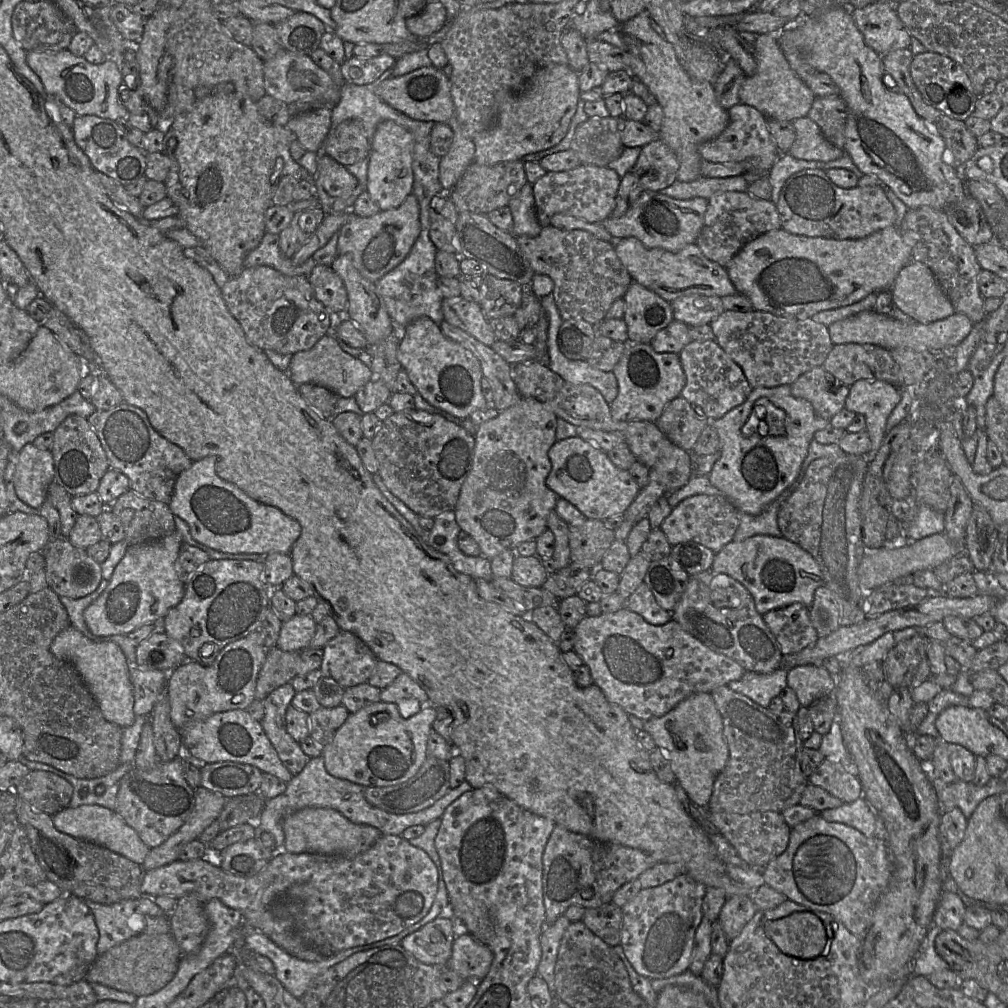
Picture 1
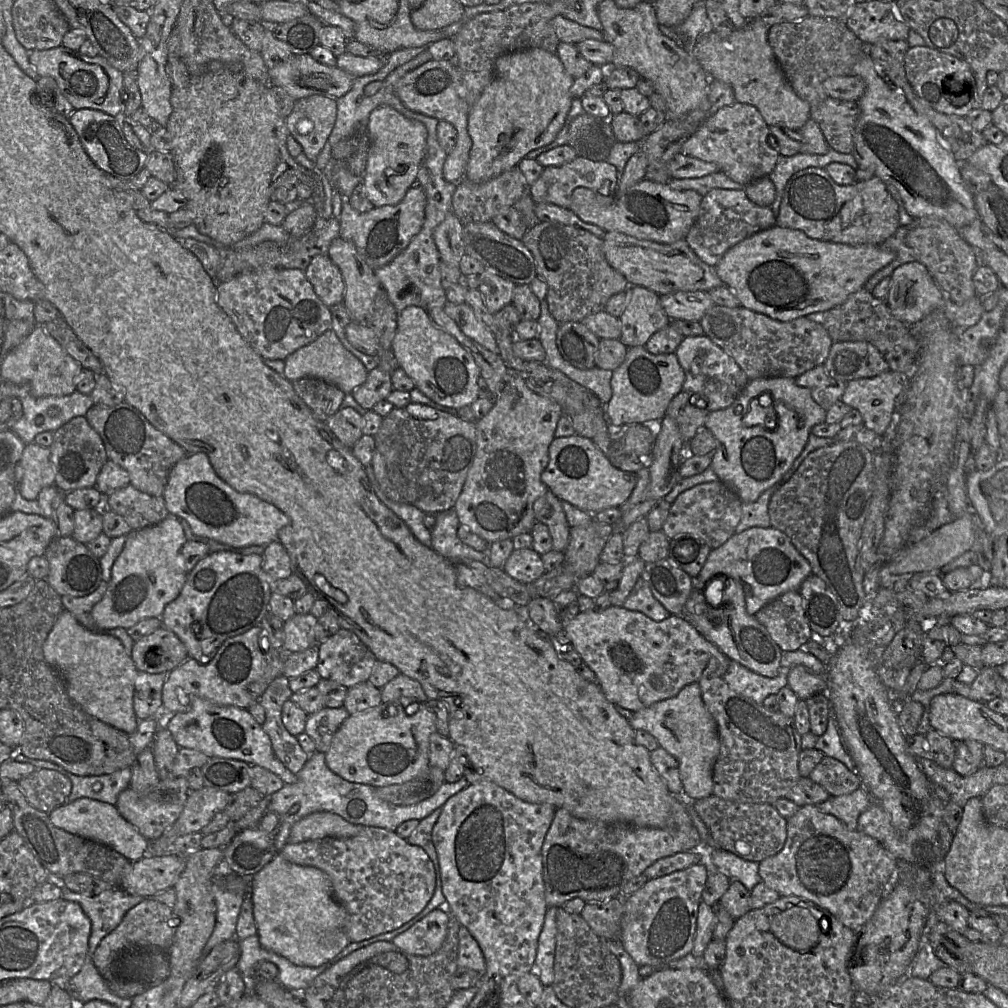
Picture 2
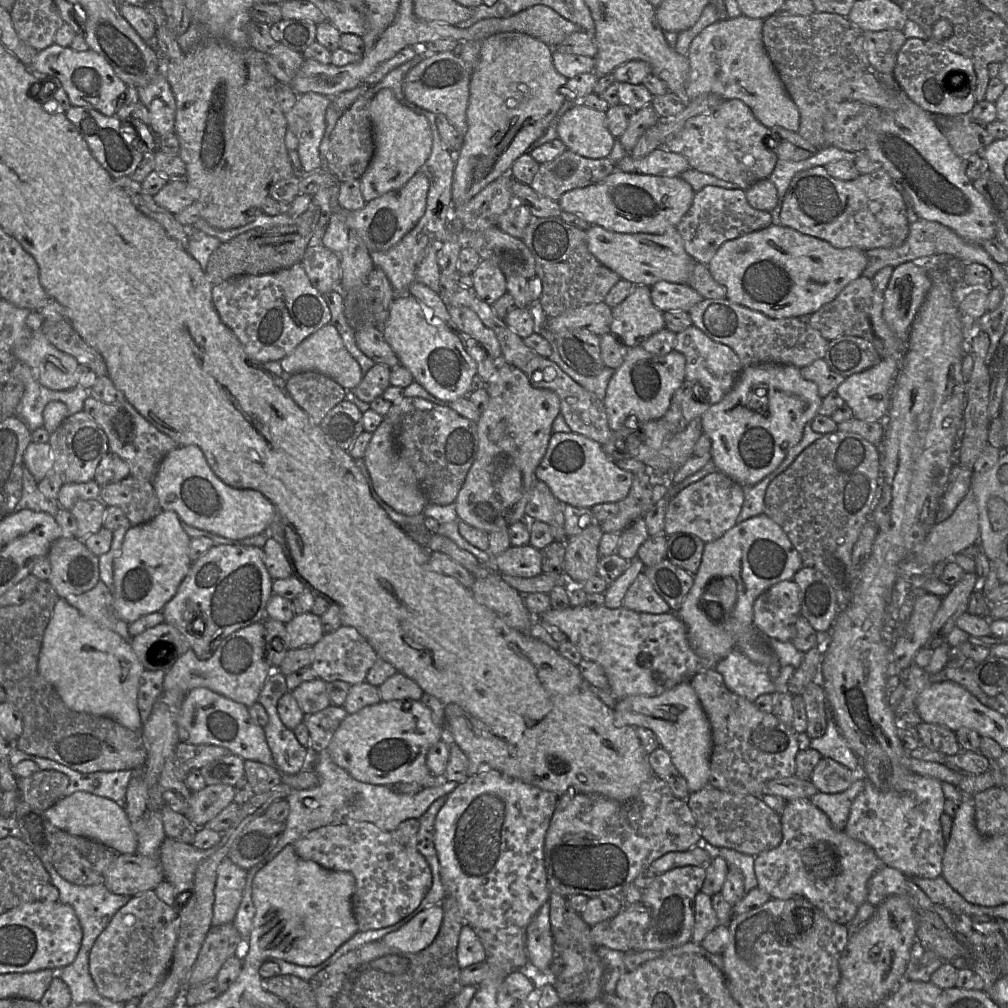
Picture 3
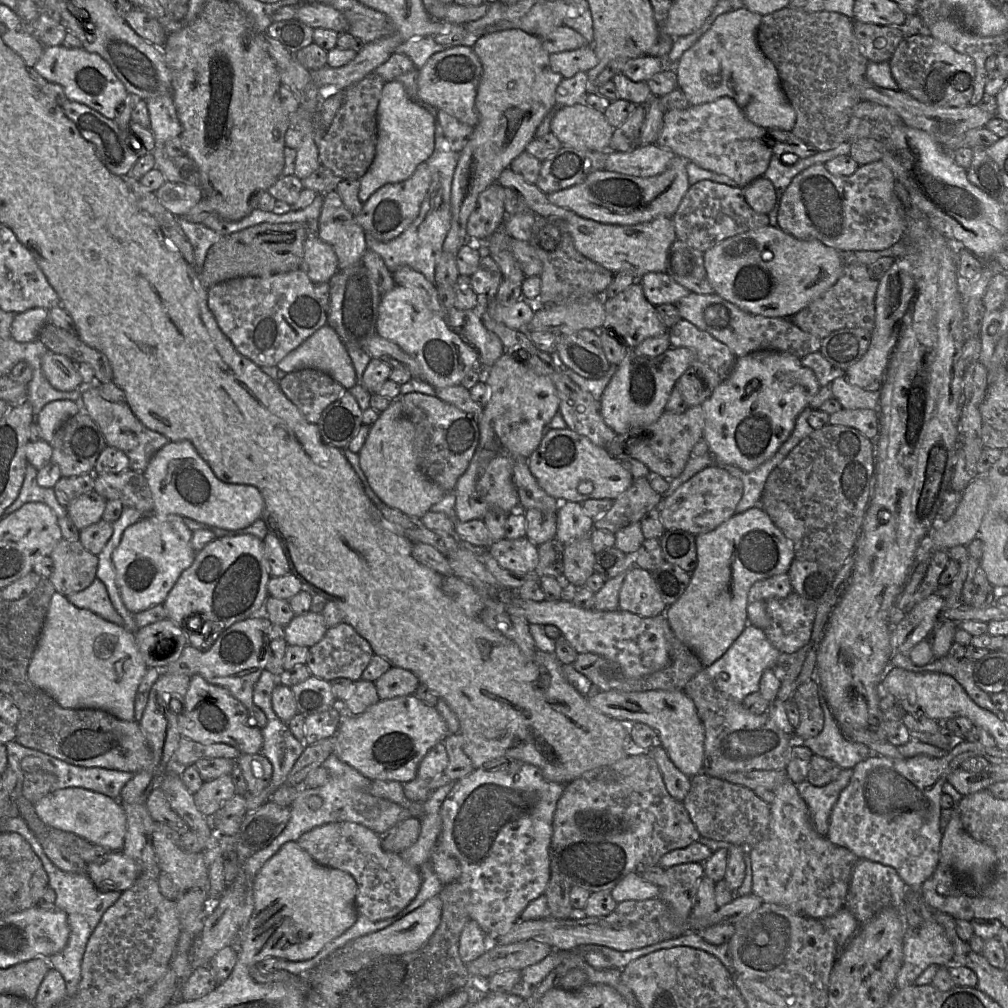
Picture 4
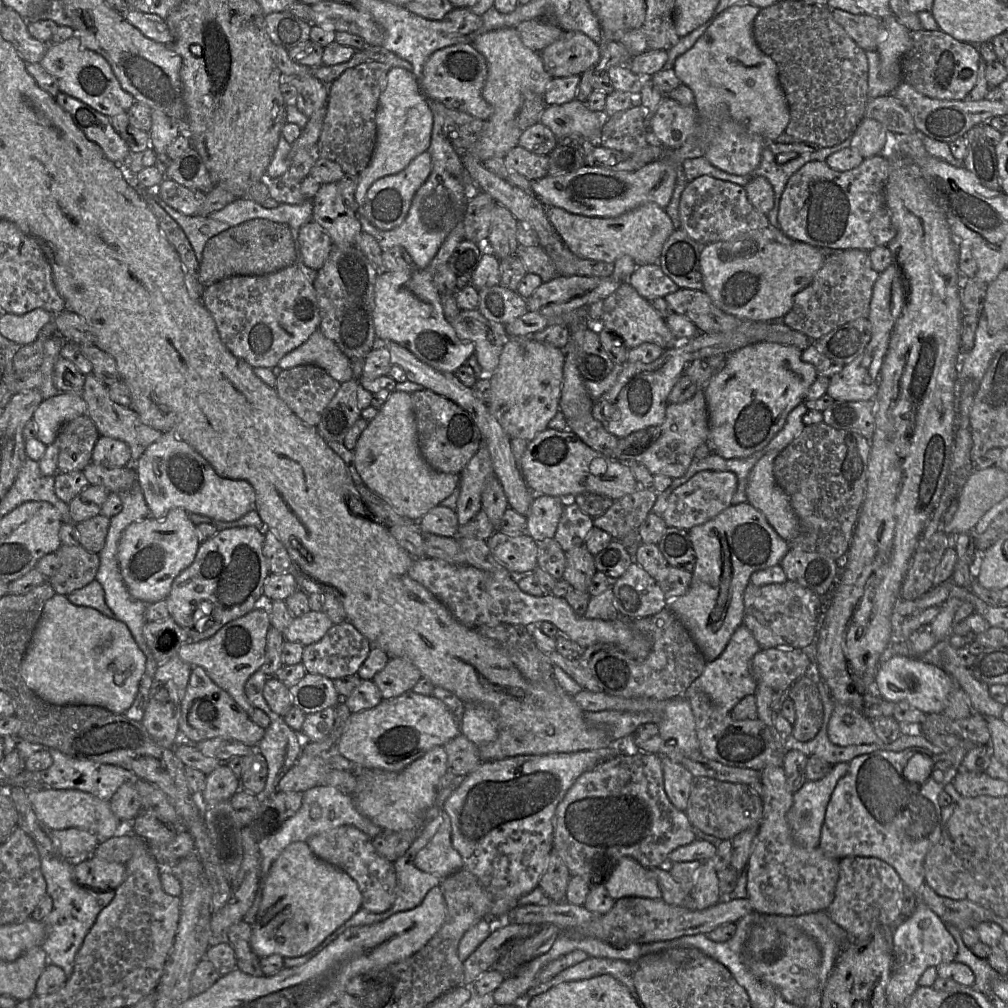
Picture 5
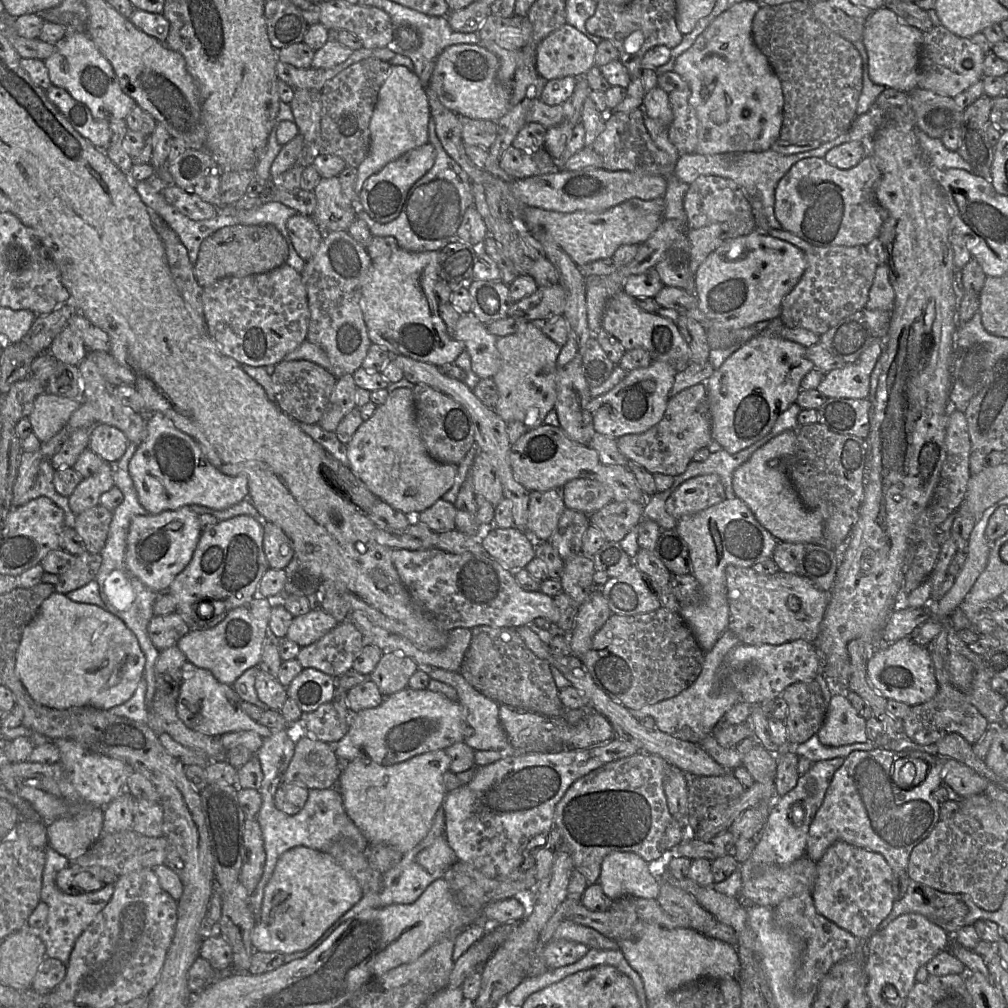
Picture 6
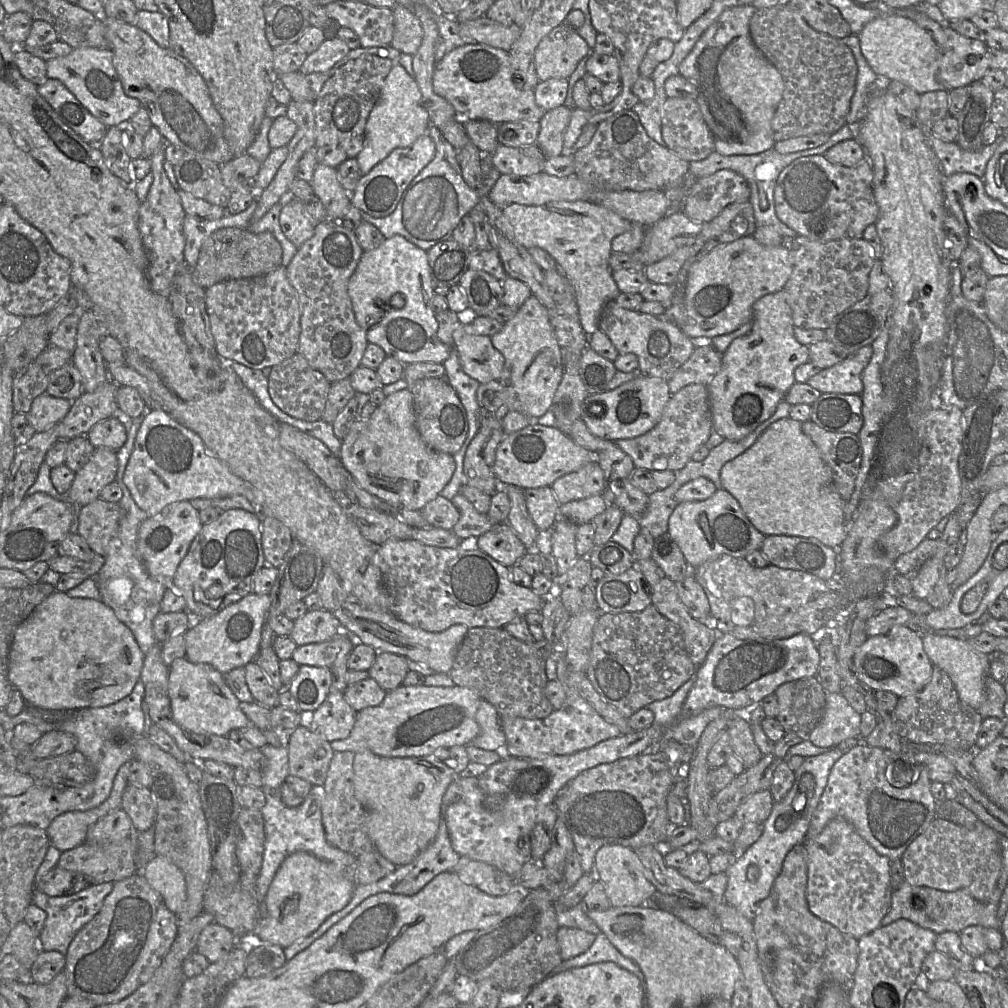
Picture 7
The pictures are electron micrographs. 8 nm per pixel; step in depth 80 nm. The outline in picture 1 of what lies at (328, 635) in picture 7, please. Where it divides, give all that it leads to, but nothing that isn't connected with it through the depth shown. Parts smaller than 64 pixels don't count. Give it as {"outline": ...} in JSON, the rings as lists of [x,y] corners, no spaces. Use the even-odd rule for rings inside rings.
{"outline":[[[294,615],[282,622],[276,647],[283,651],[301,651],[309,647],[317,628],[311,615]]]}

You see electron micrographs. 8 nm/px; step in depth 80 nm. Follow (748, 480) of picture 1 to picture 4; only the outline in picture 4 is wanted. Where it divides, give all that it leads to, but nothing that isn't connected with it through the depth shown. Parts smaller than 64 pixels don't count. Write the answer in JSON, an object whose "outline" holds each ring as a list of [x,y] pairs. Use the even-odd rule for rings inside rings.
{"outline":[[[762,350],[737,358],[729,377],[719,384],[702,404],[704,412],[703,438],[709,444],[710,453],[721,463],[734,465],[746,472],[753,471],[758,466],[769,460],[778,451],[780,446],[789,438],[795,427],[798,415],[802,410],[810,405],[812,398],[817,394],[819,389],[820,386],[814,372],[810,368],[802,365],[801,360],[790,353]]]}

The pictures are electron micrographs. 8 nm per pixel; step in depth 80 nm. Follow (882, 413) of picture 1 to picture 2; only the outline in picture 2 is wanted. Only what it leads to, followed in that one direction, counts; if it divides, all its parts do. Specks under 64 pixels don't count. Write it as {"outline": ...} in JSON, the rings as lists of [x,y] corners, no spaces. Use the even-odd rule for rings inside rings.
{"outline":[[[892,370],[874,377],[851,380],[846,383],[841,400],[859,411],[868,429],[883,437],[896,409],[896,400],[908,381],[903,373]]]}

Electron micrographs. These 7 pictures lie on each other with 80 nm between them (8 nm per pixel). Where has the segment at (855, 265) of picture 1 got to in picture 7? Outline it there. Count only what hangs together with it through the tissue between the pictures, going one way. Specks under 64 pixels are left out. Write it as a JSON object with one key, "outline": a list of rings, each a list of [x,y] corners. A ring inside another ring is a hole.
{"outline":[[[753,236],[721,244],[690,267],[684,293],[685,323],[677,326],[691,339],[730,333],[750,322],[754,302],[782,290],[791,273],[786,245],[766,246]]]}

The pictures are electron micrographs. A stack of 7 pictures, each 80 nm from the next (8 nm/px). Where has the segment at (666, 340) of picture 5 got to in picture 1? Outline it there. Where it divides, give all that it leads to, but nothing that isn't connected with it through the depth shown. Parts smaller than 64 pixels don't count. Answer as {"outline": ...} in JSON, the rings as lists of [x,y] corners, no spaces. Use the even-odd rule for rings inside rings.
{"outline":[[[636,281],[629,286],[624,300],[623,320],[628,329],[628,341],[631,343],[650,344],[656,334],[674,320],[671,304]]]}

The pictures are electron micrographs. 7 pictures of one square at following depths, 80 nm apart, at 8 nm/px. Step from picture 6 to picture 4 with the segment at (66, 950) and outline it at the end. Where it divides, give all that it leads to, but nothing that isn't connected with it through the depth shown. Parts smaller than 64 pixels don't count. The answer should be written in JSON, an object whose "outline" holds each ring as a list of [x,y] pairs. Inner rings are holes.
{"outline":[[[12,817],[4,822],[3,833],[11,832],[20,834],[30,844],[35,854],[41,860],[49,878],[48,886],[56,892],[55,908],[67,914],[67,921],[70,928],[67,945],[61,952],[49,957],[48,962],[52,968],[58,970],[63,976],[66,983],[67,996],[74,996],[81,981],[81,964],[88,940],[105,911],[119,899],[121,892],[102,892],[94,886],[86,874],[64,872],[56,867],[46,856],[39,841],[28,828],[22,817]]]}

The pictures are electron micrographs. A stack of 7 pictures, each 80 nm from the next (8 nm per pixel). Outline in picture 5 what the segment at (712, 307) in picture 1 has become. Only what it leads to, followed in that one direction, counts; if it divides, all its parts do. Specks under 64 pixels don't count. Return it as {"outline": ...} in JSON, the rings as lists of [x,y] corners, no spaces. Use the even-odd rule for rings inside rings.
{"outline":[[[658,264],[638,266],[628,283],[646,300],[664,298],[680,289]]]}

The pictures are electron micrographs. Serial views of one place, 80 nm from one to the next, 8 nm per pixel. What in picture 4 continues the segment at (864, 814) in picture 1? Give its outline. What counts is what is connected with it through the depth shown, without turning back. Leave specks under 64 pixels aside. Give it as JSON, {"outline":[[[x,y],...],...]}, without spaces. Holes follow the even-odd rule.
{"outline":[[[851,768],[842,769],[838,777],[825,786],[814,786],[805,781],[797,786],[800,796],[806,802],[815,830],[826,836],[830,815],[841,791],[847,786],[852,776]]]}

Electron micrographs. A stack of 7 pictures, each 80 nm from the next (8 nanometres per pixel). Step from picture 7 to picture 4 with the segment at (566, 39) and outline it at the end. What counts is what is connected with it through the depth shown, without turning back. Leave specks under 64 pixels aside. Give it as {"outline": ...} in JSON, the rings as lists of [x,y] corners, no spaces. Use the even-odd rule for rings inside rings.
{"outline":[[[592,44],[570,51],[549,54],[551,69],[563,78],[571,78],[578,72],[587,72],[597,64]]]}

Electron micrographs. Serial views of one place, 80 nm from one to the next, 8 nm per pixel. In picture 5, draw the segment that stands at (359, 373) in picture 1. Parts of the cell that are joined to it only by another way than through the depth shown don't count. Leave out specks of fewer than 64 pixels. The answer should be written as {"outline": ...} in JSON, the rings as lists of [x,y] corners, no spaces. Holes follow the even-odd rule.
{"outline":[[[320,330],[315,331],[303,344],[282,357],[278,366],[285,370],[305,364],[319,366],[339,383],[353,378],[350,359]]]}

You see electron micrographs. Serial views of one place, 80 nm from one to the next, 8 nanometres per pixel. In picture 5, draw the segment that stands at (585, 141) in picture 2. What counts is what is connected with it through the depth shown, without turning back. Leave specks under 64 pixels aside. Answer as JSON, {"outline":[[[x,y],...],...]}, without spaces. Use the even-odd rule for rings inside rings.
{"outline":[[[572,100],[561,105],[549,105],[543,110],[539,123],[548,127],[558,140],[579,134],[593,146],[600,146],[602,130],[608,116],[594,112],[586,103]]]}

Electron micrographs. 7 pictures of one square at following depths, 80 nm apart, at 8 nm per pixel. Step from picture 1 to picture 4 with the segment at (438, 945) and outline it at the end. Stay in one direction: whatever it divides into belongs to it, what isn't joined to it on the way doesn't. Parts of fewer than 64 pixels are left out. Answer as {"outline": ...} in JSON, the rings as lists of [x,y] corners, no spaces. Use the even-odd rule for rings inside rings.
{"outline":[[[439,895],[429,898],[423,905],[376,932],[360,936],[339,949],[340,955],[351,953],[377,953],[383,956],[400,956],[419,950],[440,924],[442,901]]]}

